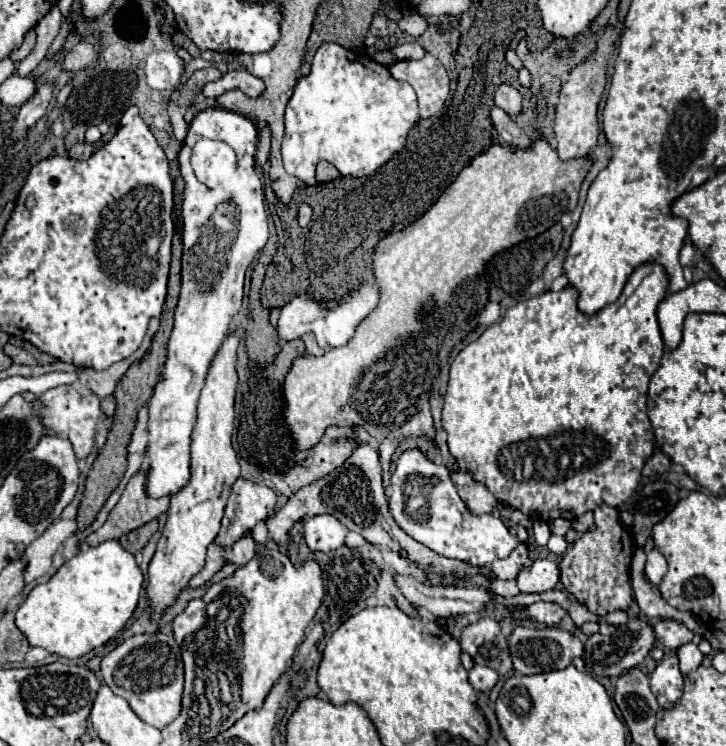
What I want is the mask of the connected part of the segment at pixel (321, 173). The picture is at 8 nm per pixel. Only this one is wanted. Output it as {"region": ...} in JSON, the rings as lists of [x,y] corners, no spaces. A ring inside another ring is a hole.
{"region":[[[319,162],[315,178],[317,178],[317,182],[331,182],[331,180],[339,178],[339,170],[329,162]]]}

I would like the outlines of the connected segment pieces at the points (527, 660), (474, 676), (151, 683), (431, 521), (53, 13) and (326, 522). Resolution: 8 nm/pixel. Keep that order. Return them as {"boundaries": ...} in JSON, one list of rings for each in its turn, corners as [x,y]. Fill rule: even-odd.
{"boundaries":[[[[515,626],[513,634],[509,636],[509,650],[511,650],[511,662],[517,674],[539,674],[539,672],[551,672],[561,670],[571,664],[575,656],[583,654],[583,644],[577,636],[549,626]]],[[[473,666],[469,670],[469,684],[475,692],[491,692],[491,688],[497,684],[497,672],[487,666]]],[[[153,632],[125,640],[103,658],[101,676],[111,692],[125,698],[143,722],[159,730],[169,726],[181,712],[183,660],[181,648],[171,634]]],[[[407,450],[399,456],[395,462],[395,472],[391,474],[391,486],[393,494],[389,498],[389,508],[395,522],[417,542],[425,544],[437,554],[459,558],[475,566],[489,566],[499,558],[507,558],[521,544],[517,536],[509,534],[499,516],[471,514],[459,498],[449,470],[433,464],[419,450]]],[[[53,6],[53,8],[47,12],[47,16],[35,26],[37,44],[35,44],[33,52],[31,52],[27,58],[23,58],[23,60],[19,62],[19,66],[17,66],[17,74],[19,74],[19,76],[27,76],[27,74],[29,74],[33,68],[37,68],[37,64],[45,58],[45,54],[47,54],[51,42],[53,42],[55,36],[59,34],[61,20],[63,20],[63,16],[61,16],[59,8]]],[[[321,514],[321,516],[311,516],[305,526],[303,526],[303,536],[305,542],[311,550],[319,552],[333,552],[345,544],[347,528],[333,518],[331,514]]]]}

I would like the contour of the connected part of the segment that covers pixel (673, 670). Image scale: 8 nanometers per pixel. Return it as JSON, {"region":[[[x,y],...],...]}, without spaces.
{"region":[[[665,656],[653,674],[649,676],[651,690],[657,696],[657,702],[661,708],[673,708],[675,702],[683,694],[683,676],[679,672],[677,656]]]}

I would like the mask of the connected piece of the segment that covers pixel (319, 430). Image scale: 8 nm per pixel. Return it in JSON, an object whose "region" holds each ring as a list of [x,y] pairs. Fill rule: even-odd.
{"region":[[[545,138],[533,140],[529,148],[495,142],[459,172],[453,184],[447,186],[443,196],[439,196],[439,200],[419,220],[411,222],[401,232],[393,232],[379,240],[373,250],[373,276],[381,296],[371,316],[361,320],[353,338],[345,346],[329,348],[323,356],[305,354],[295,358],[285,378],[285,408],[281,416],[293,438],[295,452],[311,450],[331,424],[359,426],[381,442],[379,458],[383,482],[387,486],[391,456],[399,442],[409,436],[425,436],[435,442],[435,430],[429,412],[431,382],[435,370],[439,370],[439,362],[445,360],[445,356],[449,356],[451,350],[477,328],[477,316],[487,304],[487,282],[481,280],[485,264],[497,252],[527,238],[535,238],[557,224],[565,212],[573,212],[581,182],[589,168],[589,158],[559,160],[557,150],[553,150]],[[429,296],[435,298],[435,310],[421,320],[419,312]]]}

